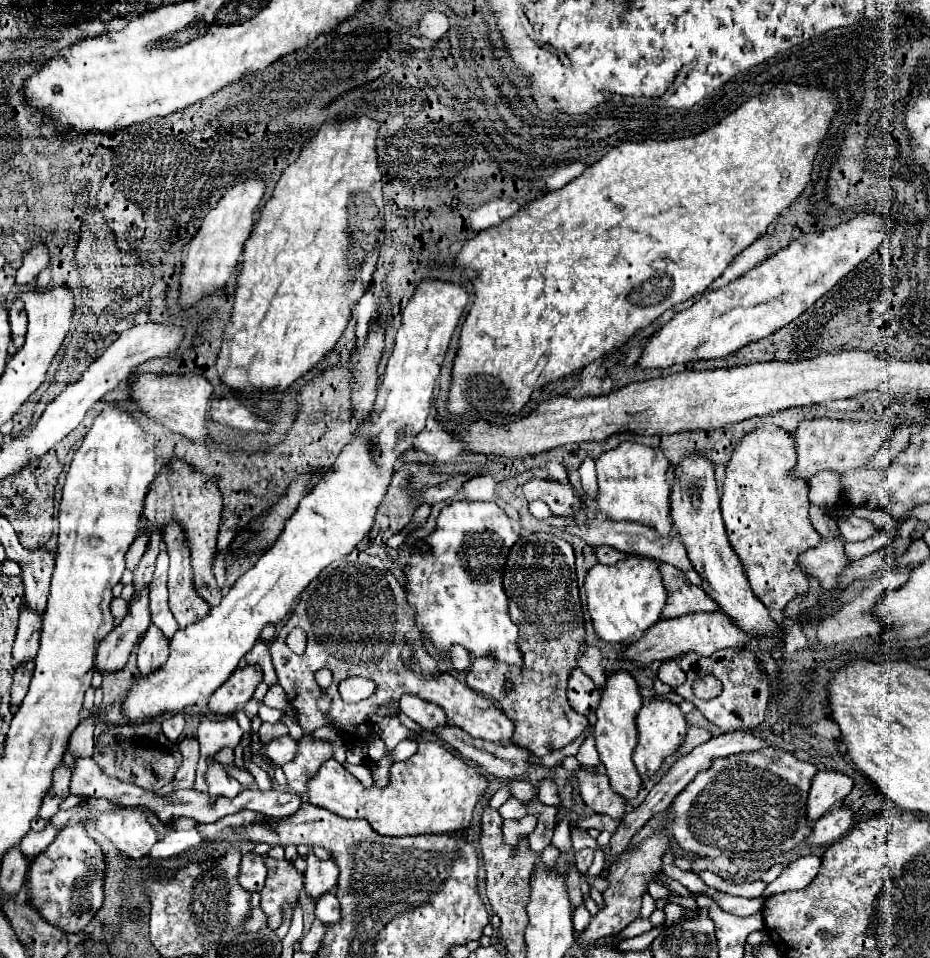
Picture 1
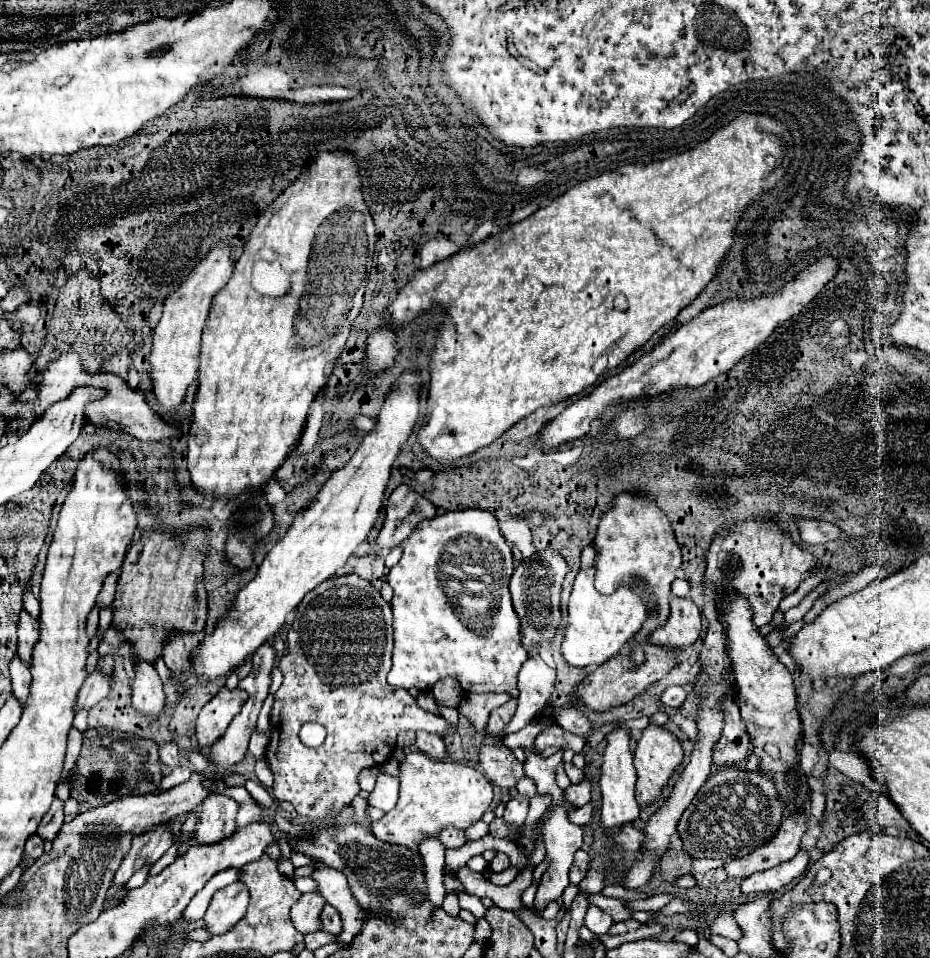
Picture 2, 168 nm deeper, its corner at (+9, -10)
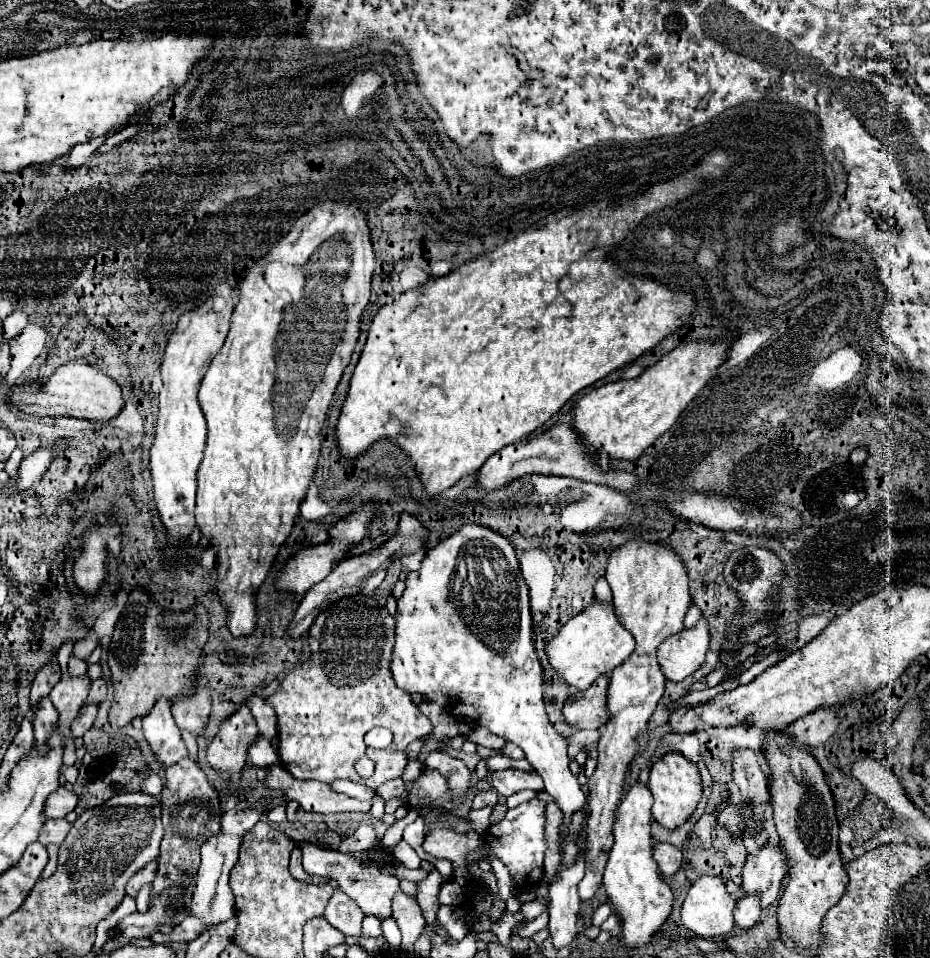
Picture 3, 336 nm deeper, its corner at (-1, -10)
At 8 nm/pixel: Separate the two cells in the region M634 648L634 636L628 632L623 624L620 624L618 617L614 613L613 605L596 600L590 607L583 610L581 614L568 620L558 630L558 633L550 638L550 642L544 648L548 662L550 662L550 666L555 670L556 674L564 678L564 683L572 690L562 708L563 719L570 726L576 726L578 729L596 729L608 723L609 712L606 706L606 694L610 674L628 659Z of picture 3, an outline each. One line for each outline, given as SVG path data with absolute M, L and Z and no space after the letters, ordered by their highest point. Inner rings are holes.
M595 602L581 614L568 620L546 644L546 656L550 666L572 691L587 690L596 678L606 675L621 666L635 648L634 636L620 624L610 603Z
M609 677L596 678L587 690L572 691L563 704L563 719L578 729L596 729L608 723L606 694Z

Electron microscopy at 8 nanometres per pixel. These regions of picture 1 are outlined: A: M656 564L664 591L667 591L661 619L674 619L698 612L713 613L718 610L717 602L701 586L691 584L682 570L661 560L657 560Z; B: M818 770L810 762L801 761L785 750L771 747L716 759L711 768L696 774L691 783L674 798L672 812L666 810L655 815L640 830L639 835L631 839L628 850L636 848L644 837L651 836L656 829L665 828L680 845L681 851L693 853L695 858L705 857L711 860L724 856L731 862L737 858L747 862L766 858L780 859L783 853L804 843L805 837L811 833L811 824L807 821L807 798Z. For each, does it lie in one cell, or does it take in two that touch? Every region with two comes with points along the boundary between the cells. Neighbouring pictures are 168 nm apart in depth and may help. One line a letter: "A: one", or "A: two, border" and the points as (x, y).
A: one
B: one

